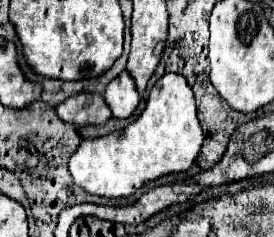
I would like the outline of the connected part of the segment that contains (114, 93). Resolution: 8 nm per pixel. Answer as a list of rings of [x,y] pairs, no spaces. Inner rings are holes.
[[[126,70],[120,72],[120,76],[106,86],[104,100],[110,106],[114,118],[128,118],[136,110],[140,94],[132,82],[132,76]]]

